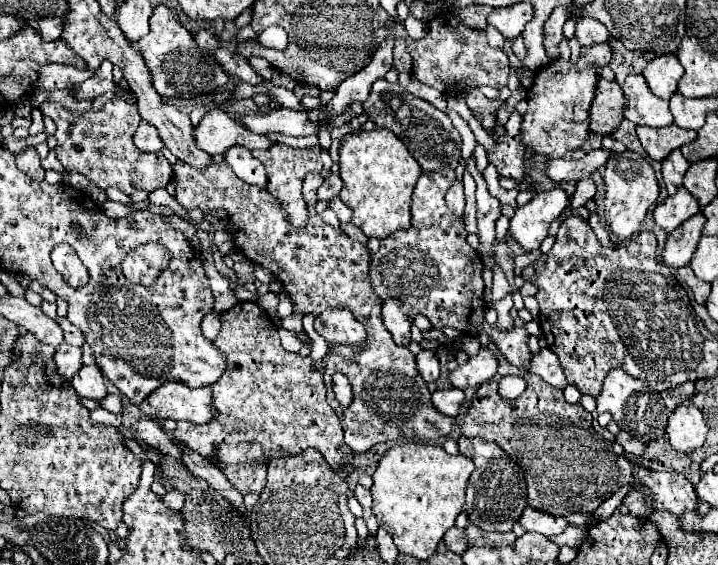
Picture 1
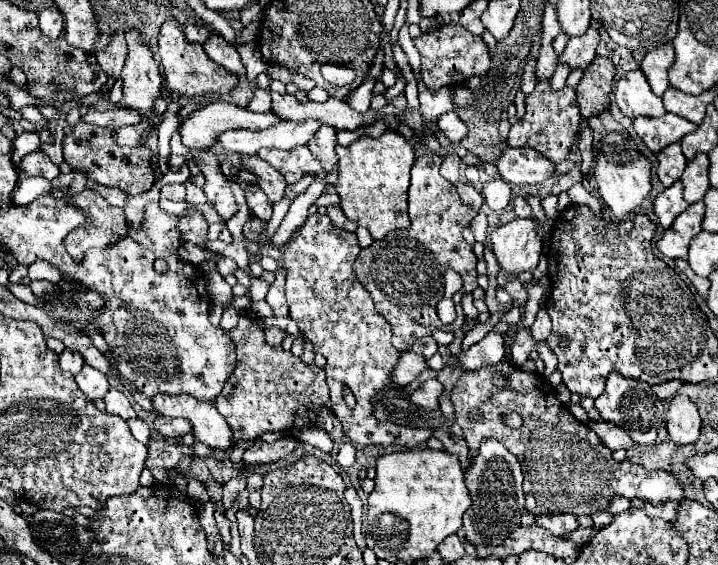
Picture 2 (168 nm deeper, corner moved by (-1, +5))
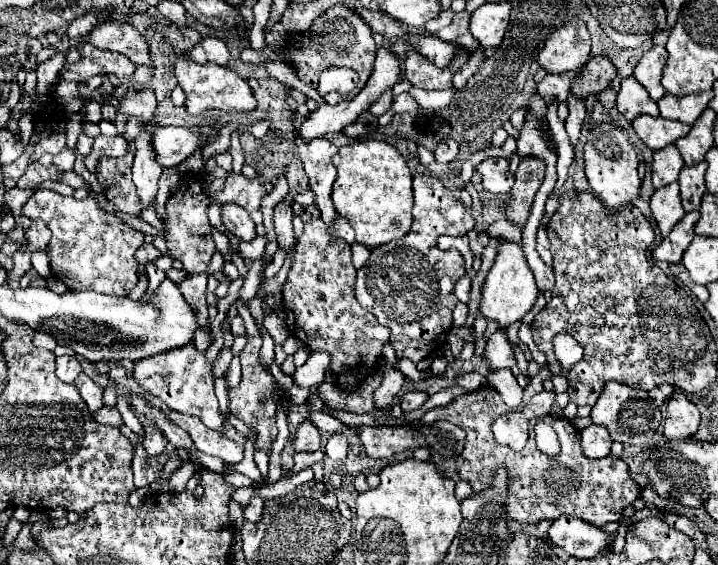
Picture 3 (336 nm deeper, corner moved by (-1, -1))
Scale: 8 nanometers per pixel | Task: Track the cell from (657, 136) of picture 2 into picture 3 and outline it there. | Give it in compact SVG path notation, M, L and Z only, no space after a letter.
M639 115L633 119L633 129L639 135L639 139L653 151L659 151L679 137L685 137L689 133L689 125L681 121L671 121L663 117L649 117L649 115Z

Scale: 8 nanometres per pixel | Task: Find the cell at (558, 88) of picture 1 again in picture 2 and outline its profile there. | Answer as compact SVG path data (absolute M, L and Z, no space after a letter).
M545 79L535 85L535 91L531 95L527 95L525 115L519 123L511 127L507 143L511 147L533 147L539 153L543 153L547 159L559 163L567 159L573 143L579 137L579 127L581 127L581 115L577 105L577 91L569 85L565 85L559 91L553 91L551 81Z

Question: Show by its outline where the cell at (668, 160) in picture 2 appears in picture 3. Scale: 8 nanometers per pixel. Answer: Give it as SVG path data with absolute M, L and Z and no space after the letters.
M667 145L665 149L659 149L653 153L653 187L661 189L673 181L677 181L679 171L683 167L683 157L675 149L675 145Z

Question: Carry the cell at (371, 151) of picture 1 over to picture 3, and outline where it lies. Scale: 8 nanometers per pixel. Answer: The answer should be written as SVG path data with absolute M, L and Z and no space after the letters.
M377 139L355 141L339 149L333 157L337 169L337 179L333 183L333 205L335 211L349 221L357 233L357 243L365 245L369 251L401 239L411 229L411 171L403 155L389 143Z

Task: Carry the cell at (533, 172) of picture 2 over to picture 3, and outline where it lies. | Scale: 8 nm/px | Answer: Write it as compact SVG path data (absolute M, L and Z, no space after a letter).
M487 157L475 167L475 171L481 175L481 183L485 191L491 191L497 195L507 195L511 191L511 185L515 183L515 177L509 173L507 159Z

